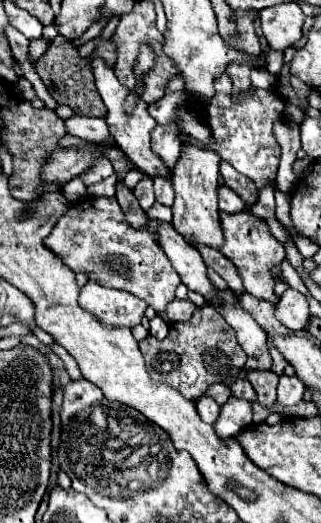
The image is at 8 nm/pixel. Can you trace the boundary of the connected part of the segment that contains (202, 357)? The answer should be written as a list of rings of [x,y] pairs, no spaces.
[[[208,304],[188,322],[170,324],[170,332],[164,340],[156,340],[152,336],[140,340],[140,350],[152,380],[166,382],[192,400],[202,396],[210,384],[236,378],[246,364],[246,352],[238,346],[234,330]]]

